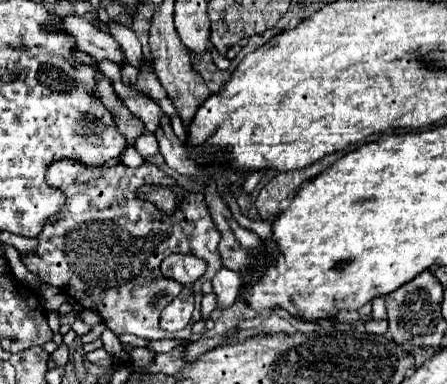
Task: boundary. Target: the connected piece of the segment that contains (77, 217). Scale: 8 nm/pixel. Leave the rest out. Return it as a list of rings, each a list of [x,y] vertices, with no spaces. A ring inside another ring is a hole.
[[[56,161],[48,167],[48,183],[66,193],[66,205],[52,221],[48,221],[48,225],[44,225],[38,235],[38,247],[22,257],[24,265],[42,281],[58,287],[66,297],[72,297],[86,309],[98,311],[104,325],[116,335],[130,333],[148,341],[190,337],[192,325],[200,321],[202,293],[196,289],[196,307],[186,329],[178,333],[160,329],[162,309],[182,291],[180,283],[162,277],[160,263],[172,253],[196,255],[208,263],[204,279],[212,279],[222,267],[218,253],[220,231],[210,217],[204,195],[178,189],[176,193],[184,193],[184,201],[180,203],[180,209],[176,209],[176,217],[160,217],[152,203],[136,197],[136,189],[148,183],[176,187],[176,181],[156,165],[144,163],[138,169],[130,169],[120,163],[108,169],[100,179],[76,183],[76,177],[86,169],[88,167],[78,161]],[[158,291],[166,291],[168,295],[158,307],[150,307],[150,301]]]

